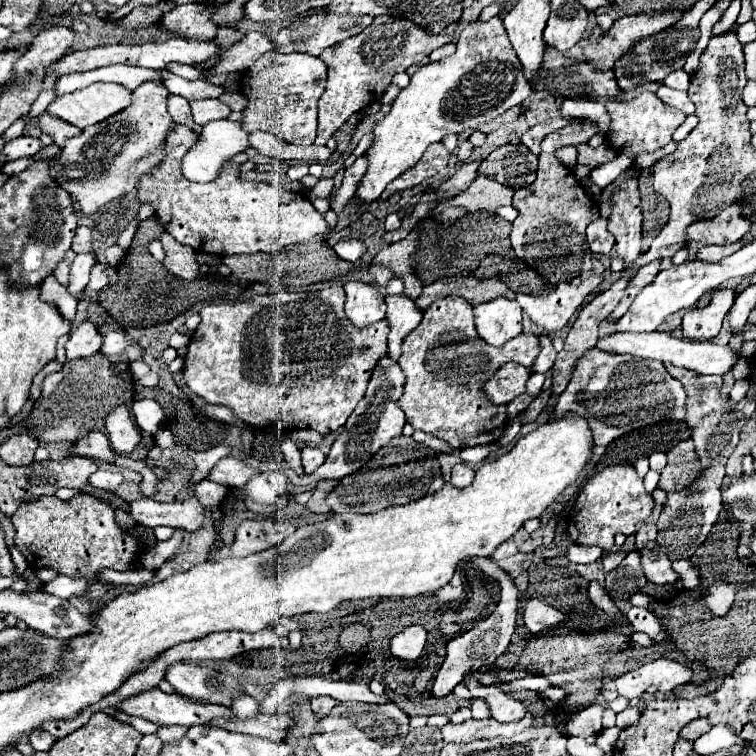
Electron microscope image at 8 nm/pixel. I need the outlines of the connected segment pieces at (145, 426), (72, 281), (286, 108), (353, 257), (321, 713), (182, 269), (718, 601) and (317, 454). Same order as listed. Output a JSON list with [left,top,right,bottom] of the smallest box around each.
[[133,400,165,434],[69,252,95,298],[239,50,327,146],[333,240,367,262],[311,696,339,718],[161,232,199,282],[703,582,737,616],[301,446,325,474]]

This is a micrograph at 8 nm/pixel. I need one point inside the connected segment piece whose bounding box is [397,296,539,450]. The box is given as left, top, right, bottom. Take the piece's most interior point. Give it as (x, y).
(444, 361)

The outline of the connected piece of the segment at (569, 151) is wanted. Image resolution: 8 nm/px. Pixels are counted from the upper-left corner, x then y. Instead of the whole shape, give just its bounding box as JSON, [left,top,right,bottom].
[557,146,577,168]

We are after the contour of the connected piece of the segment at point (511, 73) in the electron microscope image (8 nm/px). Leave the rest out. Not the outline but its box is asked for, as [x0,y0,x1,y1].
[357,16,531,204]

